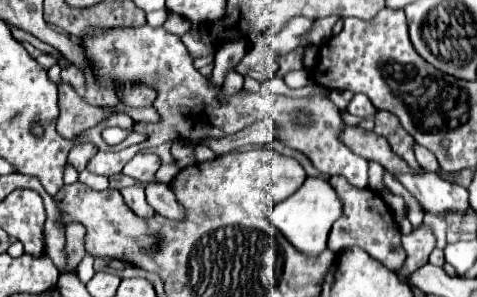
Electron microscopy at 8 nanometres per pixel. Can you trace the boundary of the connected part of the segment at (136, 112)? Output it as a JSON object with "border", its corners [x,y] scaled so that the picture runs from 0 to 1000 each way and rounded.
{"border":[[[245,350],[241,370],[254,370],[254,377],[266,377],[275,384],[275,397],[283,411],[338,411],[333,397],[333,377],[325,364],[270,364],[262,350]]]}

